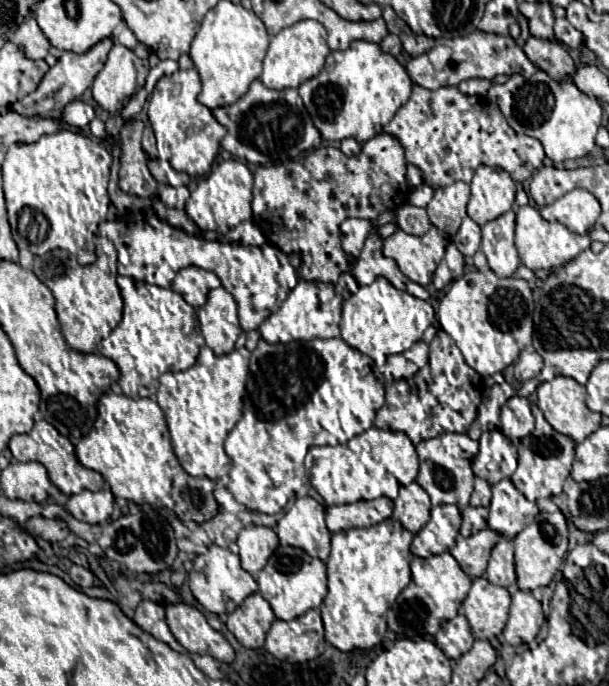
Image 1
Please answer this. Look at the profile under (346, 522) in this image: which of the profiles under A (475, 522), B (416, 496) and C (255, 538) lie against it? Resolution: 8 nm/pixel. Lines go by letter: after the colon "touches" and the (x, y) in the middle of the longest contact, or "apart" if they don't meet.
A: apart
B: touches (393, 508)
C: apart

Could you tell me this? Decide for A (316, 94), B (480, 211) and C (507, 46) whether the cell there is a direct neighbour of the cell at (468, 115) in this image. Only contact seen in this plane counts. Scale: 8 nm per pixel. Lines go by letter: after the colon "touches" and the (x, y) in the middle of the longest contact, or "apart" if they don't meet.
A: touches (398, 109)
B: touches (494, 167)
C: touches (437, 88)

